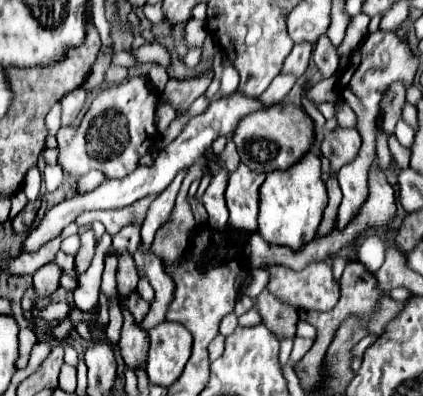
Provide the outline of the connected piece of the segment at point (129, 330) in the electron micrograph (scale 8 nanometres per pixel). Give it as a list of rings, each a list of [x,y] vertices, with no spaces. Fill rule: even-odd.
[[[122,303],[122,313],[124,313],[124,327],[122,327],[122,339],[118,343],[120,355],[124,363],[130,369],[140,367],[146,361],[148,355],[148,335],[138,327],[136,319],[128,311],[128,307]]]

